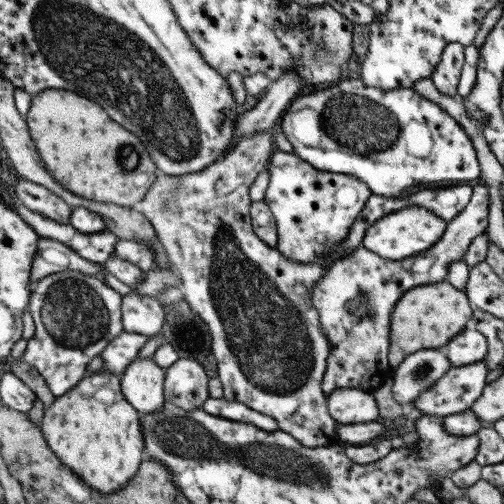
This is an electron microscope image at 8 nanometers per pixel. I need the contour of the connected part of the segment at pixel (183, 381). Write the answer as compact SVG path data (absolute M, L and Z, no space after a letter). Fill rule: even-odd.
M179 358L166 368L164 381L165 402L194 410L210 398L208 385L209 376L197 360Z

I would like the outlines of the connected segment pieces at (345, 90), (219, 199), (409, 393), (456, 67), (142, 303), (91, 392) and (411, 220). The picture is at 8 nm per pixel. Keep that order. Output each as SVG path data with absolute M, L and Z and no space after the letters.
M345 78L331 87L303 91L296 94L296 98L291 100L287 110L280 118L278 125L278 129L283 131L288 142L292 144L293 152L302 160L309 162L318 170L355 176L363 180L370 187L374 195L384 198L404 197L406 190L408 192L414 192L418 188L418 184L420 184L421 188L428 188L426 184L432 184L432 182L456 181L464 184L464 180L476 180L476 178L481 176L481 168L476 149L470 137L462 128L462 125L447 112L444 112L435 102L430 102L427 98L422 98L413 88L382 90L380 88L366 86L360 79Z
M257 130L250 136L245 136L236 144L234 148L220 158L218 162L212 163L208 168L197 173L190 173L182 176L172 176L172 178L162 179L162 174L157 175L156 182L147 192L144 201L140 201L142 205L142 215L151 222L152 227L156 230L158 241L164 245L167 258L170 260L172 270L182 278L181 290L183 291L183 298L187 304L191 306L193 312L197 312L206 322L209 328L209 333L212 338L212 348L210 350L217 358L217 377L223 384L224 398L229 401L236 401L248 406L252 410L269 416L277 422L278 429L291 434L297 438L302 446L332 446L348 444L338 438L336 432L337 422L331 417L327 407L327 394L323 391L322 379L327 369L327 355L330 348L328 348L328 340L325 338L320 324L318 311L311 303L311 290L313 286L318 284L318 280L322 280L324 272L326 272L323 265L318 264L298 264L292 260L286 260L286 257L276 247L272 248L262 242L254 228L252 228L252 221L250 216L251 199L249 196L250 185L255 181L256 176L260 174L269 163L271 154L276 150L274 136L267 130Z
M445 348L418 350L406 356L393 373L392 396L407 410L413 400L450 370Z
M450 43L441 52L440 62L435 66L429 78L442 94L454 96L457 94L460 72L464 64L464 45Z
M138 293L123 297L121 315L124 332L149 338L158 336L164 324L164 310L160 300Z
M106 371L83 377L72 390L63 396L55 397L55 401L44 410L41 431L55 455L72 469L82 482L104 494L113 493L126 486L134 478L145 457L141 416L125 399L121 389L121 376Z
M410 204L410 207L400 211L388 214L367 229L366 236L362 240L362 247L378 254L386 260L400 261L402 258L408 258L424 250L430 250L436 242L440 241L448 221L430 213L424 207L418 204Z

